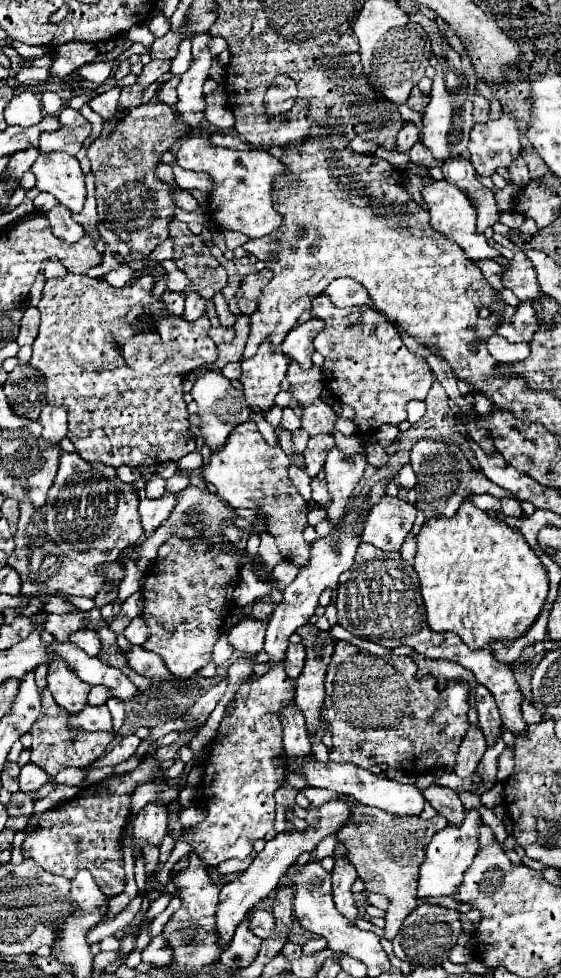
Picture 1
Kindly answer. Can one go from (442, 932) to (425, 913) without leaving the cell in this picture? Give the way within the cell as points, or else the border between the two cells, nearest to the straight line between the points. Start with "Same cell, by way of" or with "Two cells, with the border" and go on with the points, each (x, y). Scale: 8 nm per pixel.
Same cell, by way of (427, 926)

